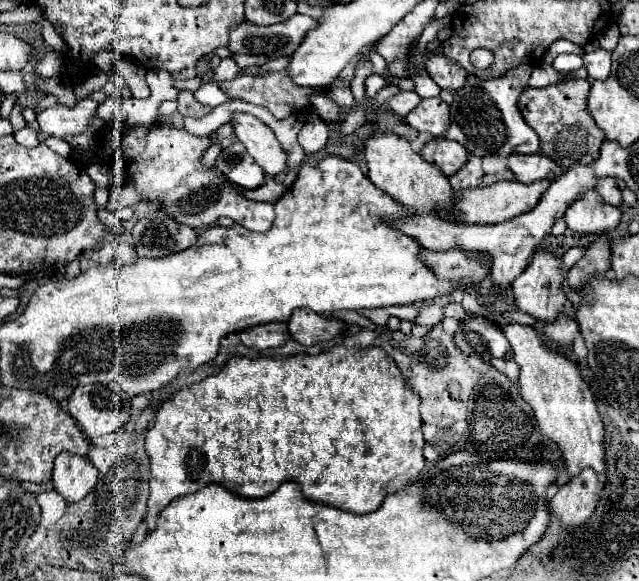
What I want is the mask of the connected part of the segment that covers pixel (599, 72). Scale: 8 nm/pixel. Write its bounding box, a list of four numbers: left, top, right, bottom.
[583,48,611,80]

